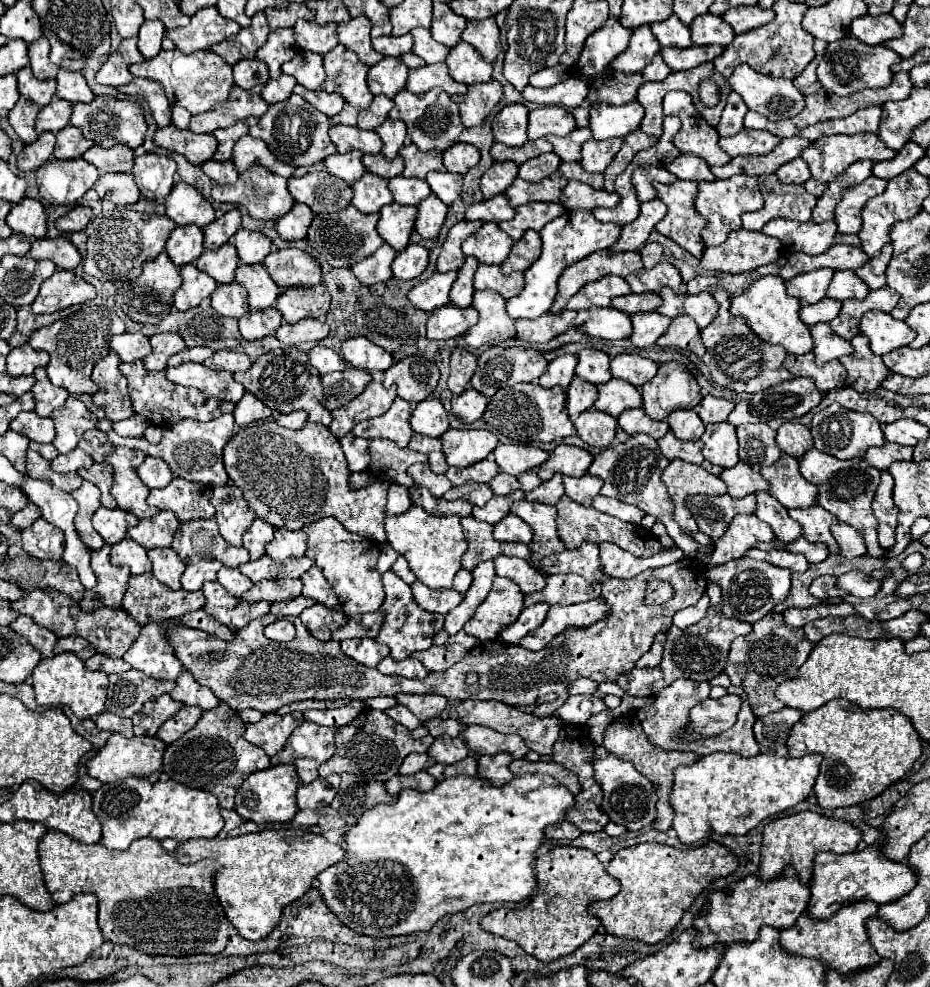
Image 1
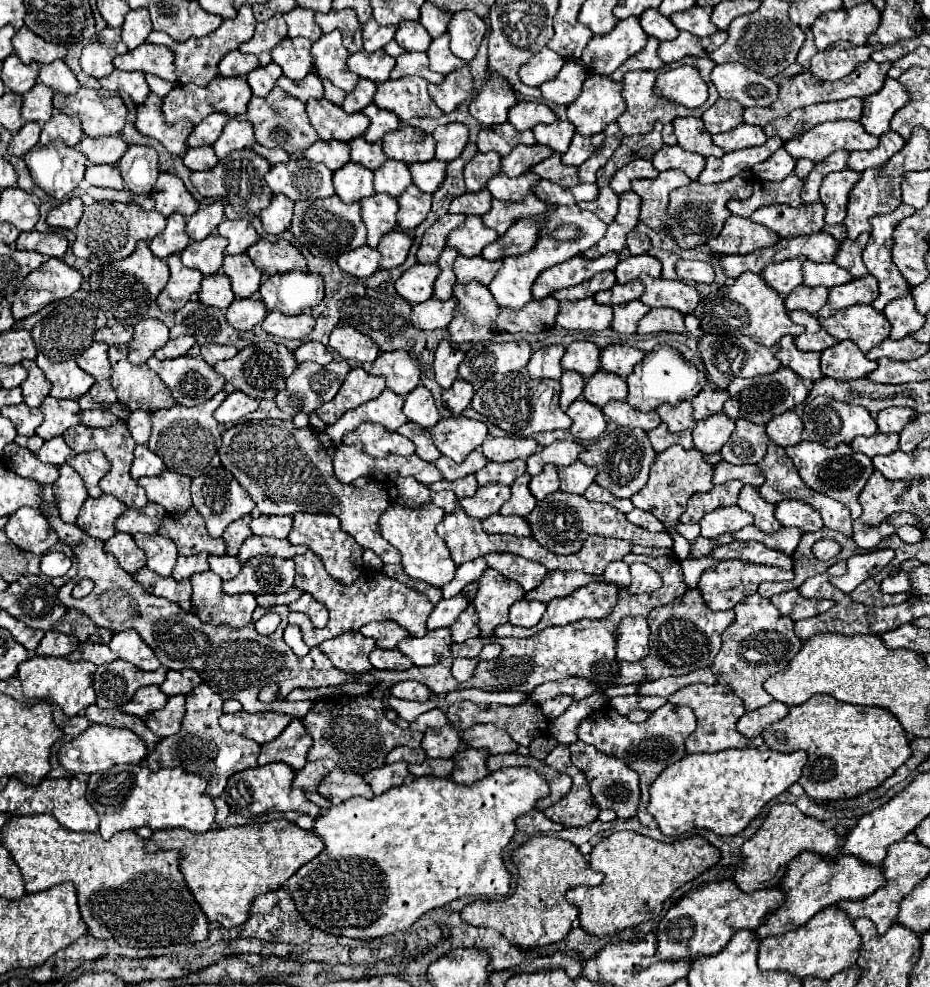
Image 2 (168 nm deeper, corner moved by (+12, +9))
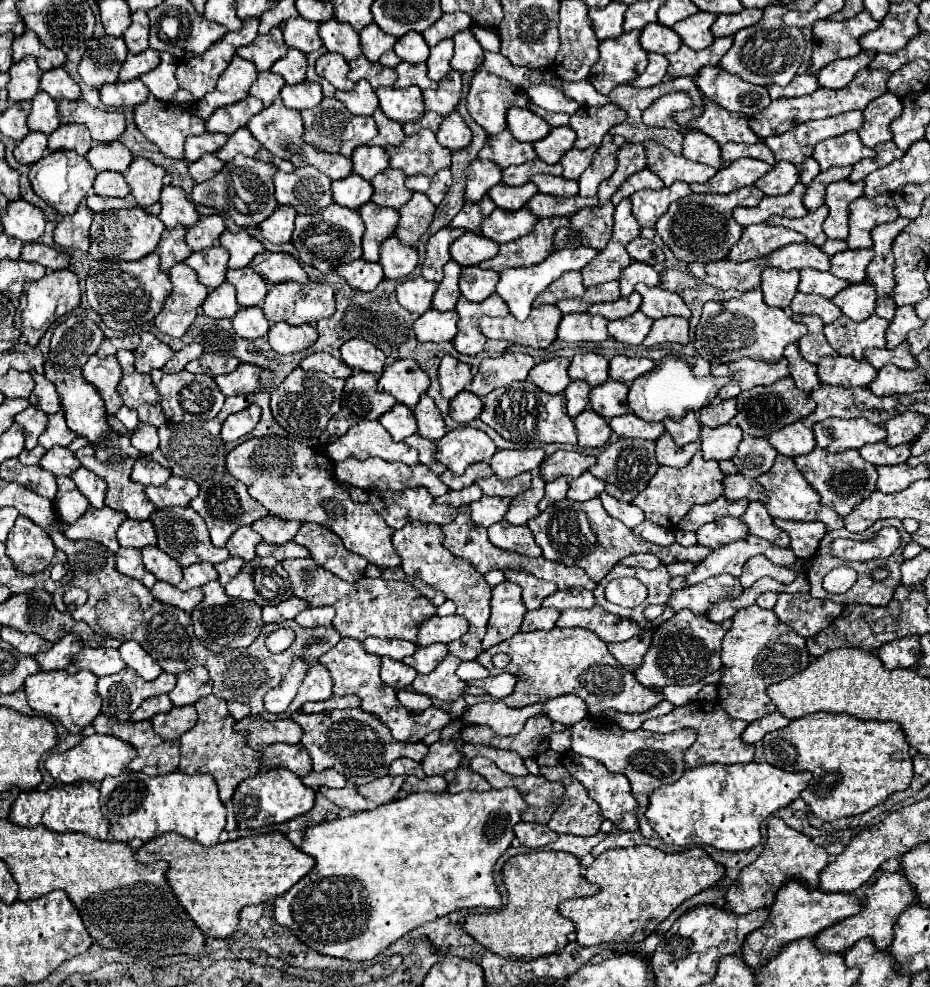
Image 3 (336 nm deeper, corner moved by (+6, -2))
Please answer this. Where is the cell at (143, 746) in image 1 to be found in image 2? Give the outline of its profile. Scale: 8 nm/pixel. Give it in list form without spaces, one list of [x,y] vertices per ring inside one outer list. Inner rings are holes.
[[[91,725],[77,739],[63,743],[59,751],[59,763],[73,775],[79,775],[79,773],[91,775],[95,771],[107,771],[117,763],[133,763],[133,765],[139,763],[141,765],[145,757],[147,757],[147,745],[139,735],[127,729],[105,727],[105,725]]]

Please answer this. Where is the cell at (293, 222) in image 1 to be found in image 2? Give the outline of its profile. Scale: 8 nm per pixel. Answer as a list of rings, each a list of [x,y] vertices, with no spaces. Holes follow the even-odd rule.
[[[275,195],[271,205],[263,209],[259,215],[263,229],[273,235],[287,231],[291,225],[291,217],[293,217],[293,201],[283,195]]]

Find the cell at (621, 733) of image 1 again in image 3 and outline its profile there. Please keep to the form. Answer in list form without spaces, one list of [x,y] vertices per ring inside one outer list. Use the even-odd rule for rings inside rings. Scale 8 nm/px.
[[[585,718],[571,728],[571,748],[573,752],[581,756],[591,756],[603,762],[611,772],[621,772],[629,778],[631,782],[631,792],[633,798],[637,800],[637,818],[639,818],[639,832],[645,838],[653,838],[655,832],[649,826],[649,820],[645,818],[649,794],[659,788],[661,784],[677,782],[677,778],[685,772],[685,762],[683,762],[683,752],[689,748],[689,744],[695,742],[695,730],[679,730],[671,734],[655,734],[655,732],[645,732],[645,730],[633,730],[627,732],[619,728],[613,720],[607,718]]]

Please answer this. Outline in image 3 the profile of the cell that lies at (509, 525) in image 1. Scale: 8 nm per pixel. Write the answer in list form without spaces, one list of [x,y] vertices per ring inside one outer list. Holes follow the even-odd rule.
[[[501,520],[493,526],[489,526],[487,530],[489,530],[489,540],[497,548],[503,548],[509,552],[519,552],[519,554],[525,554],[531,558],[541,556],[541,548],[535,544],[533,534],[529,532],[527,526],[513,526],[507,520]]]

